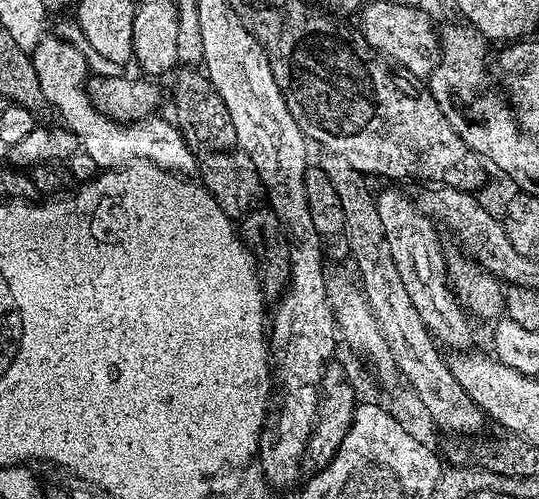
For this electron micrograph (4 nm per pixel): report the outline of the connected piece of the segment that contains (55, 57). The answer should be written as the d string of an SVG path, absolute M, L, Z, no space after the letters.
M46 36L41 39L41 43L31 52L35 76L39 78L39 88L43 90L43 96L46 103L57 109L57 114L65 129L70 130L76 136L80 149L95 160L95 164L100 166L102 171L116 170L122 166L136 164L138 162L150 162L164 170L174 172L189 172L189 170L198 165L198 155L189 147L187 140L181 131L177 129L172 121L169 122L162 116L146 118L143 122L115 122L113 119L103 116L93 106L93 101L89 98L87 89L87 79L90 77L89 70L85 67L85 58L77 51L78 47L74 43L66 42L64 37Z

